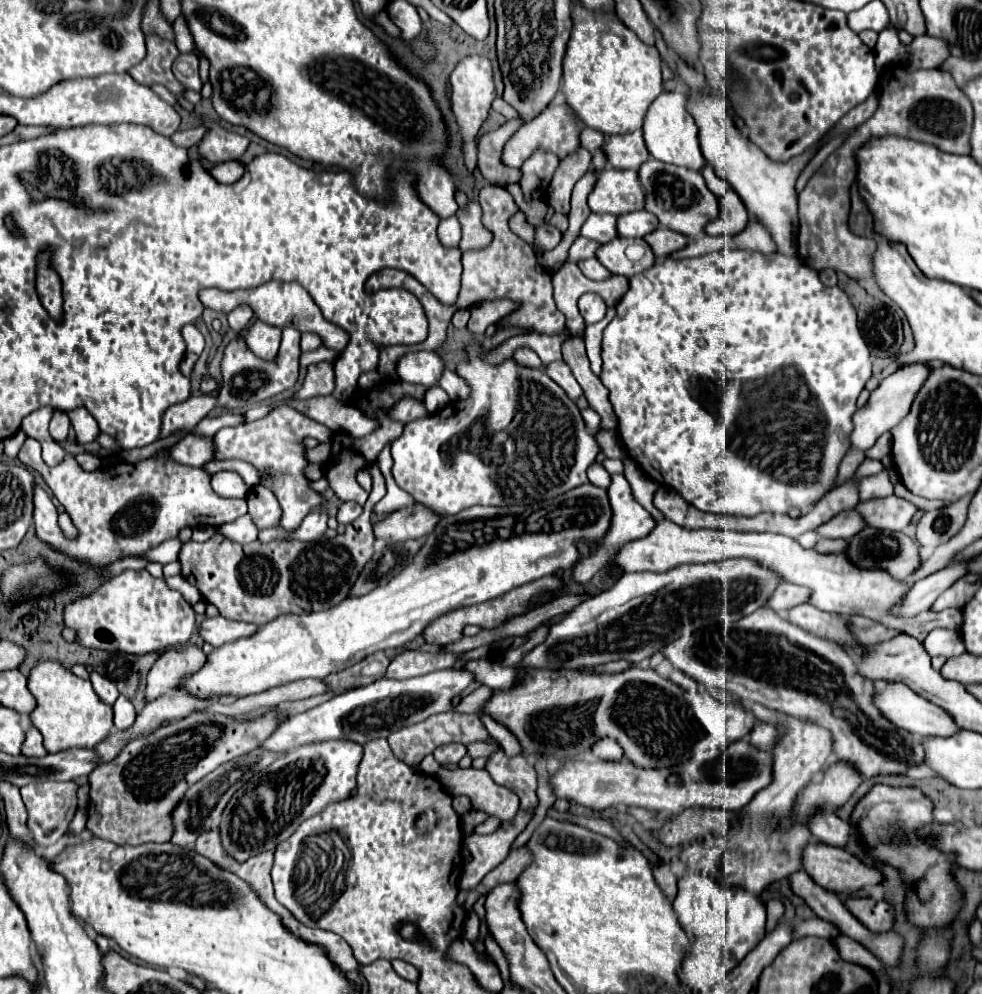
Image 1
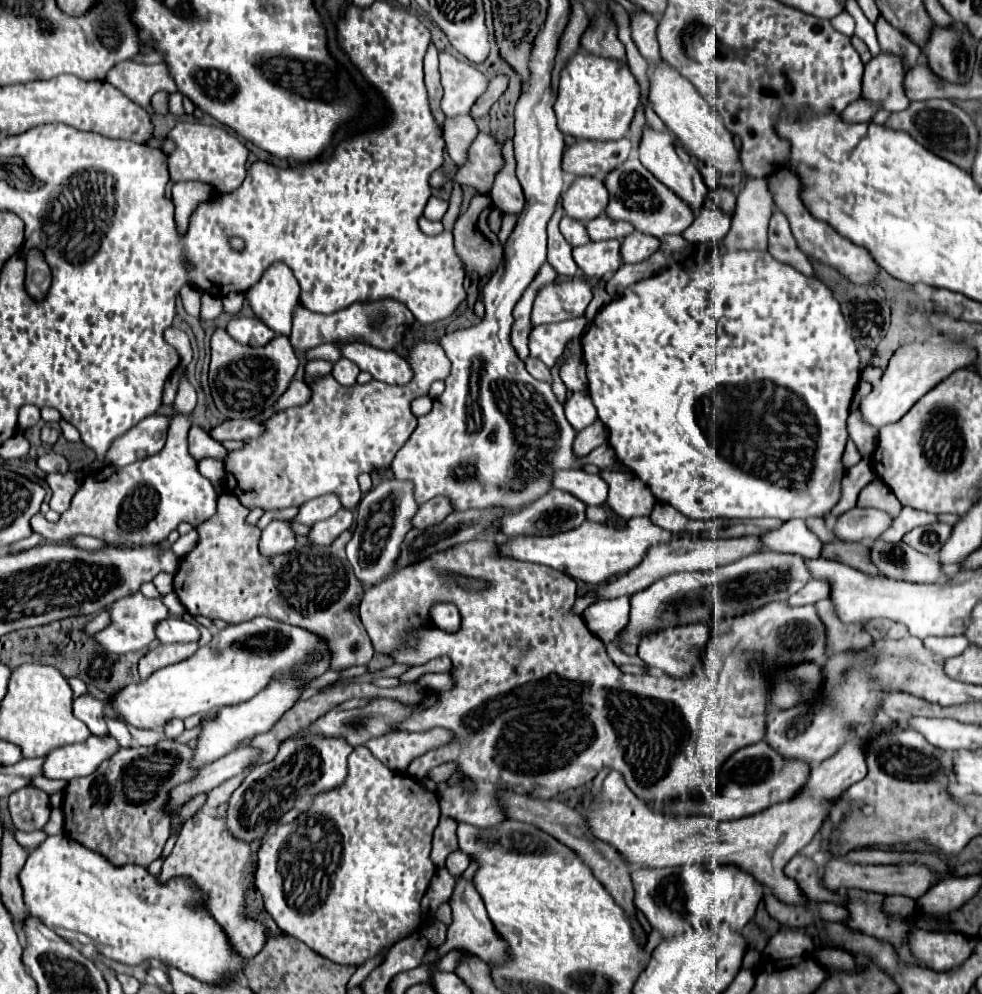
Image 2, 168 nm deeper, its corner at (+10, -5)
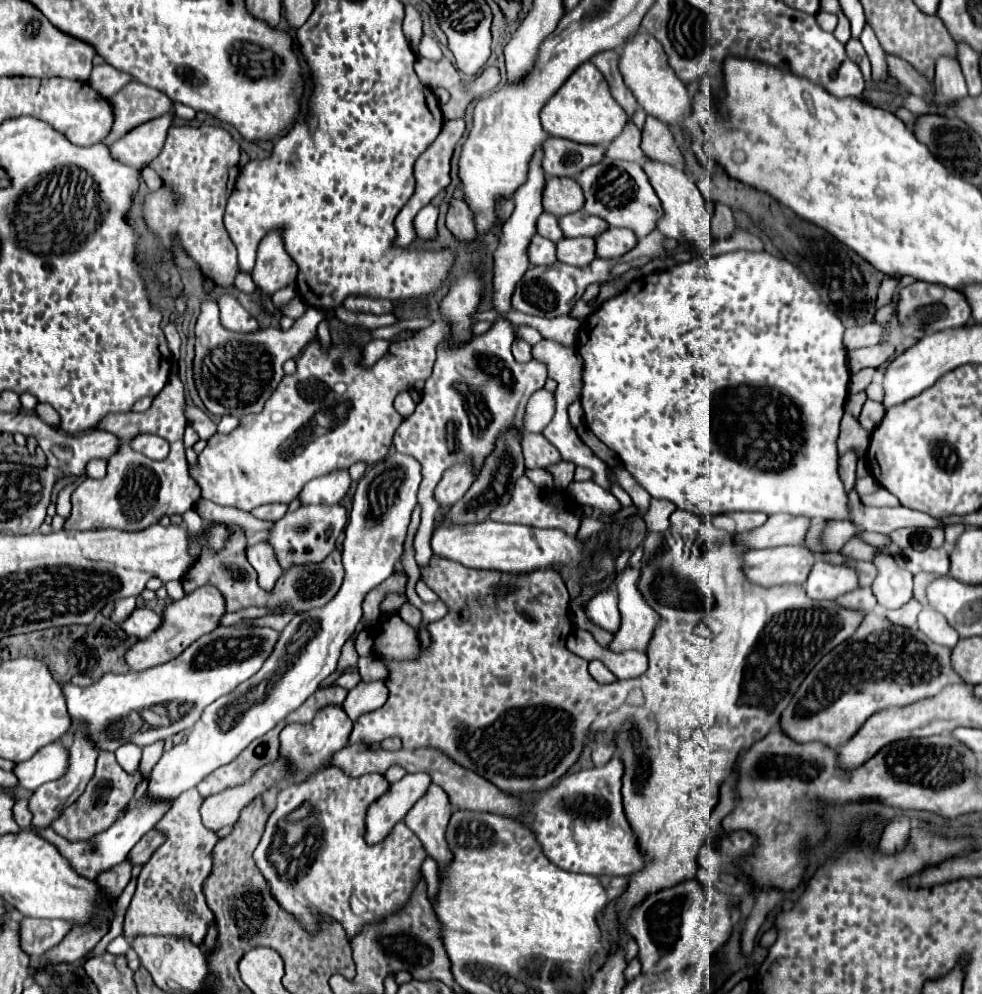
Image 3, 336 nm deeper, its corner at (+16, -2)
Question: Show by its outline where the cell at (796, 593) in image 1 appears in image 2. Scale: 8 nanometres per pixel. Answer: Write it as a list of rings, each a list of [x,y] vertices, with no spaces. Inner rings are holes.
[[[810,580],[802,590],[794,592],[794,596],[788,596],[786,602],[790,606],[806,606],[806,604],[814,604],[822,598],[828,598],[830,588],[824,580]]]

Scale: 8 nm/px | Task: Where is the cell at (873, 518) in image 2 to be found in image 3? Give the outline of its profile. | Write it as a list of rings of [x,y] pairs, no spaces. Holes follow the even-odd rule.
[[[850,493],[850,521],[856,529],[892,533],[900,527],[942,527],[944,523],[908,507],[864,507],[856,493]]]

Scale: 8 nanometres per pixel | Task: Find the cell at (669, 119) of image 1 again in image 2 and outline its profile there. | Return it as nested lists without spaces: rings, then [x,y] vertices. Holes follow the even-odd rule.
[[[648,124],[642,128],[642,138],[638,144],[638,154],[640,154],[640,162],[662,182],[666,184],[670,190],[674,190],[684,202],[688,202],[692,206],[692,210],[698,214],[704,202],[704,196],[708,192],[702,174],[696,166],[696,162],[692,160],[692,156],[684,150],[684,146],[676,140],[674,134],[670,132],[662,132],[662,130],[654,130]]]

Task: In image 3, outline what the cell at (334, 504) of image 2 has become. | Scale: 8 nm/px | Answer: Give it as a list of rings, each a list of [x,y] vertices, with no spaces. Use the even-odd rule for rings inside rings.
[[[342,469],[340,473],[328,473],[328,477],[316,477],[304,485],[300,497],[302,503],[340,503],[352,485],[350,473]]]

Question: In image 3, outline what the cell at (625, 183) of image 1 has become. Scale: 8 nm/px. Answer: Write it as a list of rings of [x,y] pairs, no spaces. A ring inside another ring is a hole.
[[[546,177],[542,207],[546,213],[554,217],[562,217],[566,213],[580,211],[584,203],[584,195],[574,179],[568,177]]]

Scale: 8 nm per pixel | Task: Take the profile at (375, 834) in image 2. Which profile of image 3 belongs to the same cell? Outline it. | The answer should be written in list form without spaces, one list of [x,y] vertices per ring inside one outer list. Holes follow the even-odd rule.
[[[328,767],[312,775],[308,781],[292,783],[278,791],[278,805],[266,823],[262,841],[254,851],[254,861],[258,869],[264,873],[266,881],[270,883],[276,901],[288,913],[296,915],[310,933],[318,931],[318,917],[322,913],[340,921],[348,937],[354,937],[366,923],[380,921],[388,913],[396,913],[408,901],[420,877],[420,865],[426,859],[426,851],[420,839],[404,825],[404,821],[400,821],[392,831],[392,837],[384,839],[378,845],[364,843],[366,809],[386,791],[388,785],[390,783],[384,779],[384,775],[378,773],[368,773],[354,779],[344,775],[340,769]],[[352,895],[356,895],[366,905],[364,917],[356,917],[352,913],[350,909]]]

